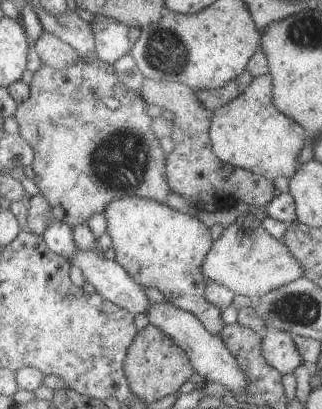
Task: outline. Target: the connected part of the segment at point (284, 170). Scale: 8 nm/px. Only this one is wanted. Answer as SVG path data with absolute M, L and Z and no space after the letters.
M268 73L256 78L252 85L246 89L245 93L242 93L237 99L230 101L230 103L214 112L211 139L213 149L218 158L226 164L248 169L270 180L274 180L277 177L291 180L294 175L297 175L298 169L300 169L300 157L306 144L306 129L277 109L273 76Z

